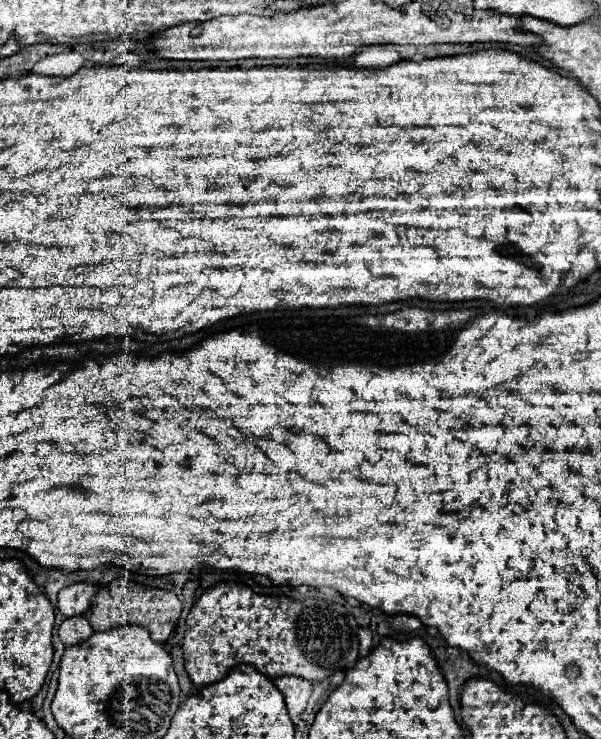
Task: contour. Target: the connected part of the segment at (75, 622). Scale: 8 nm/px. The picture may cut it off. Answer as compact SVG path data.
M82 615L64 619L62 625L60 625L60 629L58 629L58 635L60 635L60 639L62 639L62 643L66 647L78 645L78 643L86 641L92 633L94 633L94 629L90 627L90 623L86 621L86 617L82 617Z

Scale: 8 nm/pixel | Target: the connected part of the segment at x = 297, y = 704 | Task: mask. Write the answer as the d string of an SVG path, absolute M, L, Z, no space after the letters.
M282 675L282 677L274 679L274 685L280 689L280 693L286 699L286 709L288 709L290 719L294 723L298 723L302 711L306 709L308 697L312 693L312 681L306 681L302 677L294 677L294 675Z

